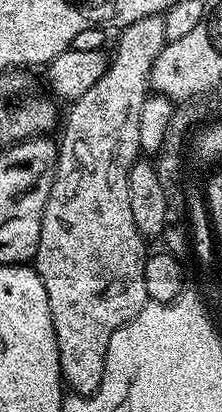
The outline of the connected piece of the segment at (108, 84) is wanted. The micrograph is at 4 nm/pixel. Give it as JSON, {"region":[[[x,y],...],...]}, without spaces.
{"region":[[[148,16],[139,22],[128,24],[120,33],[120,36],[121,42],[117,46],[117,54],[112,55],[109,69],[105,71],[103,78],[99,78],[99,82],[95,82],[95,86],[91,86],[91,90],[87,90],[87,94],[83,94],[79,99],[72,101],[70,108],[73,109],[70,110],[69,121],[65,124],[65,141],[60,141],[59,144],[59,155],[55,165],[53,184],[49,188],[47,202],[43,210],[39,246],[35,257],[36,274],[43,282],[43,286],[49,295],[51,322],[55,326],[57,345],[59,346],[61,379],[64,387],[74,396],[91,396],[99,390],[99,382],[103,382],[107,342],[111,342],[111,334],[115,334],[115,330],[119,330],[119,326],[131,322],[131,318],[135,318],[135,314],[139,314],[139,310],[143,310],[143,306],[149,300],[147,282],[143,282],[143,270],[145,269],[145,257],[147,255],[146,241],[141,237],[135,226],[135,218],[131,218],[131,202],[127,202],[127,182],[129,181],[129,170],[134,164],[138,163],[139,156],[137,154],[139,155],[142,151],[140,146],[140,112],[147,97],[149,66],[151,61],[165,49],[167,43],[164,19],[161,16]]]}

